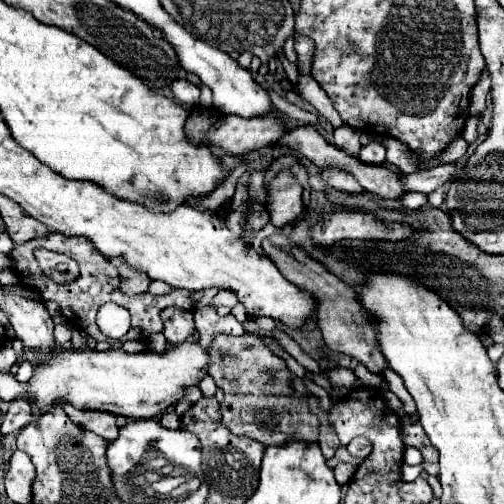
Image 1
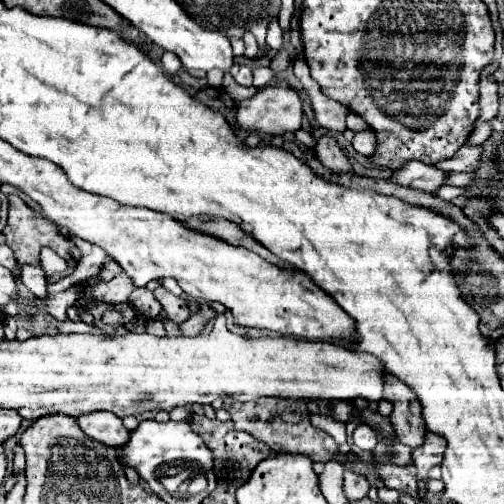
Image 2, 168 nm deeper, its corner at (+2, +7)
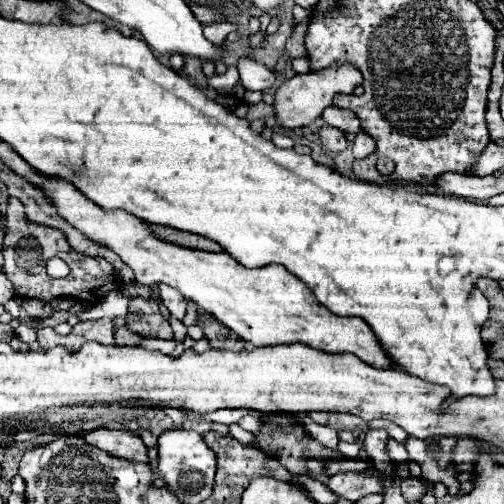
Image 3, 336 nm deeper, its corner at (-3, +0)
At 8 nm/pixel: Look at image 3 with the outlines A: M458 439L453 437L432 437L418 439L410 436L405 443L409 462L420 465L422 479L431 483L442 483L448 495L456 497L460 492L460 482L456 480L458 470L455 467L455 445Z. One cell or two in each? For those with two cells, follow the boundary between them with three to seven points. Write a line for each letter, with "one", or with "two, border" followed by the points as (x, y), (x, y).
A: one

